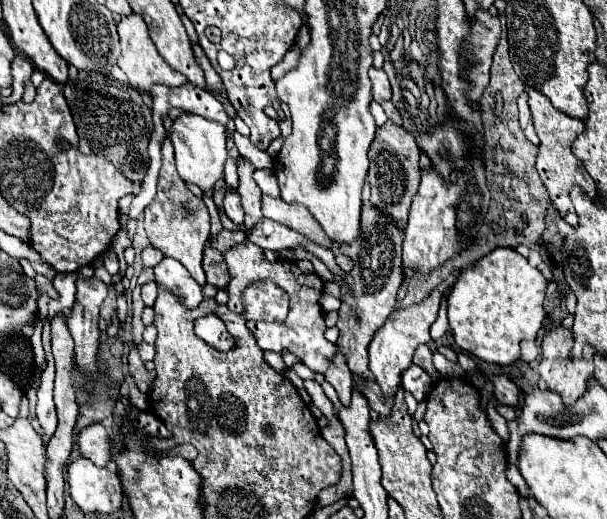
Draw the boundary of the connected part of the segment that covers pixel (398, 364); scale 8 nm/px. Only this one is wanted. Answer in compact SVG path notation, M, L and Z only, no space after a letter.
M450 273L448 279L436 291L432 291L432 295L428 299L424 299L422 305L412 305L408 309L392 311L390 319L376 331L376 335L368 347L368 355L370 355L370 371L374 373L376 383L380 385L384 397L394 397L396 391L400 389L402 373L412 365L412 355L414 355L416 347L420 343L430 343L430 325L436 321L442 293L448 285L452 285L456 281L456 277L458 277L458 273Z

